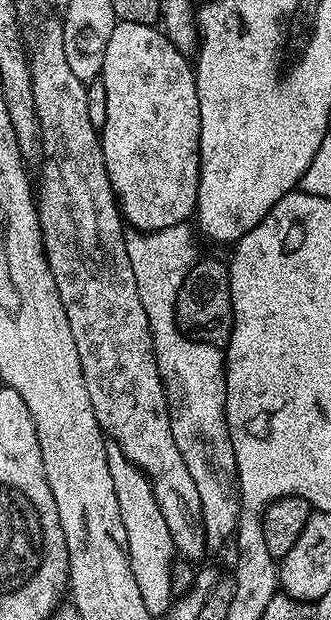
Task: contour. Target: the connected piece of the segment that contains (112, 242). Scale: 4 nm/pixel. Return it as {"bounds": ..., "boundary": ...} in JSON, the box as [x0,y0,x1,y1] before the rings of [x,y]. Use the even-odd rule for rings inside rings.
{"bounds":[29,16,209,563],"boundary":[[[58,16],[47,17],[35,29],[35,38],[29,41],[29,56],[31,59],[31,78],[33,79],[33,103],[37,111],[39,124],[39,139],[41,142],[41,162],[43,161],[43,174],[37,179],[37,208],[39,211],[39,226],[43,232],[43,250],[49,263],[49,271],[53,271],[53,279],[57,283],[57,295],[61,295],[61,303],[65,307],[65,315],[69,319],[69,331],[73,331],[73,343],[77,343],[77,355],[81,355],[81,371],[85,379],[85,387],[89,391],[89,403],[93,403],[93,415],[97,415],[97,423],[103,428],[104,434],[114,444],[121,447],[121,451],[138,469],[142,469],[151,479],[153,495],[157,505],[161,507],[161,515],[165,515],[165,523],[169,526],[169,533],[175,543],[180,558],[192,563],[198,562],[198,557],[209,548],[207,531],[203,526],[203,504],[201,495],[197,491],[197,483],[177,447],[177,439],[173,439],[171,426],[171,410],[167,404],[167,390],[163,387],[163,375],[157,367],[157,355],[153,347],[153,335],[149,327],[149,319],[145,315],[145,307],[141,307],[141,295],[137,295],[137,279],[133,279],[133,267],[129,263],[129,251],[125,251],[125,222],[121,216],[118,201],[109,179],[109,171],[105,167],[103,142],[100,130],[93,127],[89,119],[89,99],[84,81],[73,75],[69,62],[65,59],[65,39],[63,38],[63,22]]]}

